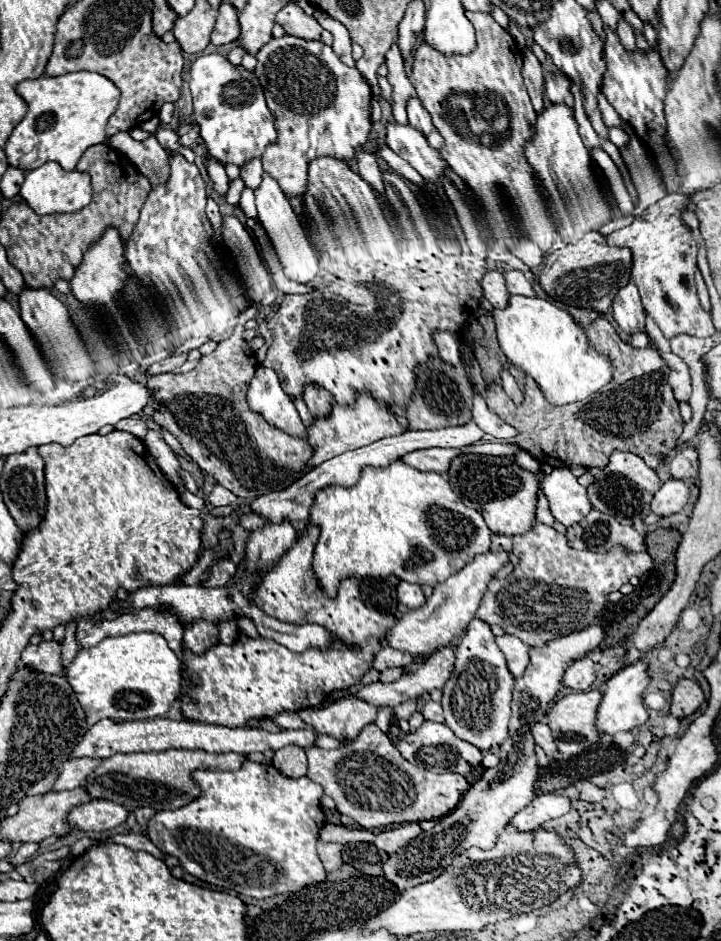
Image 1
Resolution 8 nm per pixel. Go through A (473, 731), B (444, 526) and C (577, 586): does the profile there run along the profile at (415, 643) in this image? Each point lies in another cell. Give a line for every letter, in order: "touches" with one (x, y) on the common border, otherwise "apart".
A: touches (466, 627)
B: touches (461, 568)
C: touches (483, 596)

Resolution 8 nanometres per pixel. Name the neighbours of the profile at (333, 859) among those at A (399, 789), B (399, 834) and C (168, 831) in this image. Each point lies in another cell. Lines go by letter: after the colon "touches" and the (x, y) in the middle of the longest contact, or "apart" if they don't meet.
A: apart
B: apart
C: touches (319, 857)

